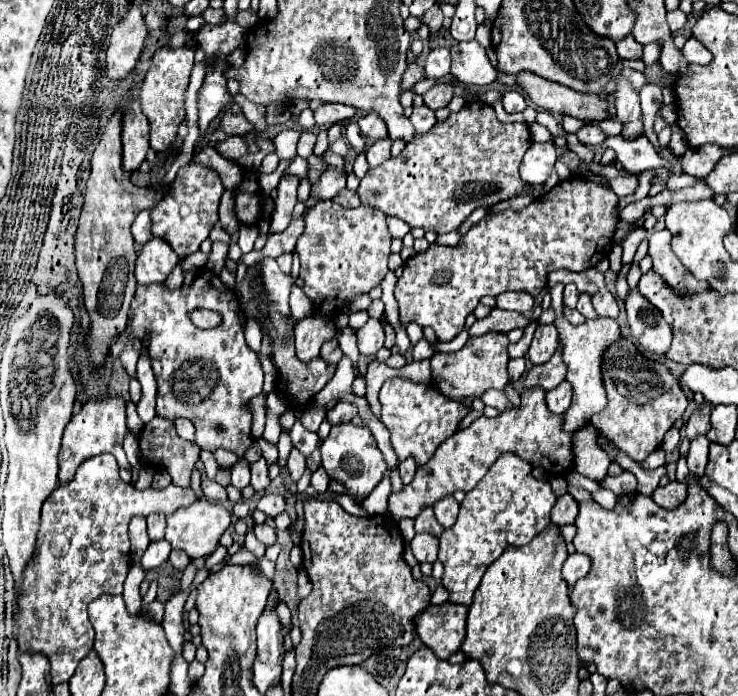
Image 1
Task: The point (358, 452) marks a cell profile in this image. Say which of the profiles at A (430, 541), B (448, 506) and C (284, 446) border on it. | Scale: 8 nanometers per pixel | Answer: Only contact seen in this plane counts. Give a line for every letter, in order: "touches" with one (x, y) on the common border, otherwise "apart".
A: apart
B: apart
C: apart

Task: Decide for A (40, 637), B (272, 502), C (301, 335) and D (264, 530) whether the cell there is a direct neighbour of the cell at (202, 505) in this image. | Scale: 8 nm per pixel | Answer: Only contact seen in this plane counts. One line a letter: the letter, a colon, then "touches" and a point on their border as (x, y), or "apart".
A: touches (181, 507)
B: apart
C: apart
D: apart

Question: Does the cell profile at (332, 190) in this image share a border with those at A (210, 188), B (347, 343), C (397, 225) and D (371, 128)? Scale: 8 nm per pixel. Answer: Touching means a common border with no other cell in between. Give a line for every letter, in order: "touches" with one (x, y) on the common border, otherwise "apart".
A: apart
B: apart
C: apart
D: apart

